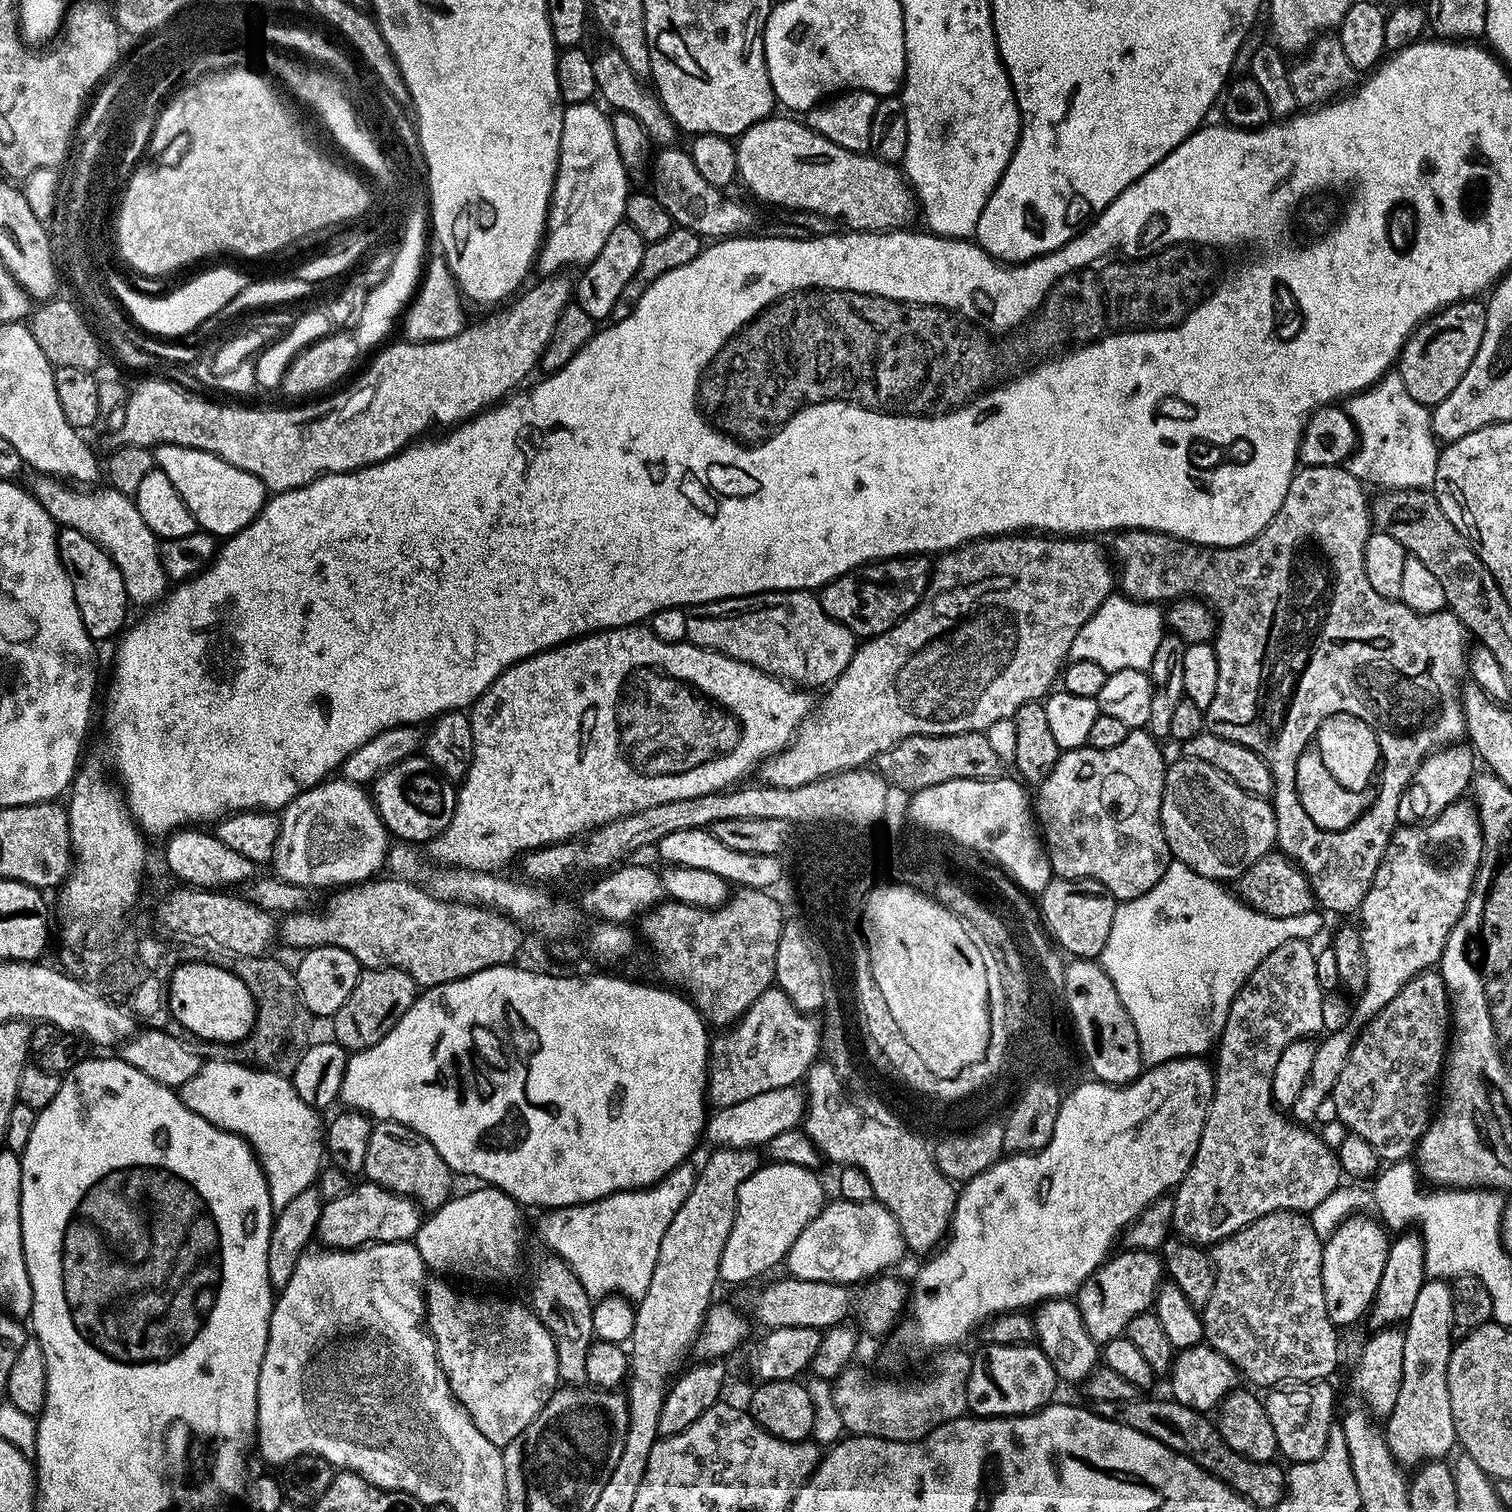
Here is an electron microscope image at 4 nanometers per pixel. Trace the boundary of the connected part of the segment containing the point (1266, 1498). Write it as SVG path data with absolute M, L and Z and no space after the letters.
M1137 1398L1126 1403L1099 1400L1095 1403L1094 1410L1107 1420L1128 1425L1139 1433L1161 1441L1168 1449L1190 1458L1198 1467L1229 1485L1240 1496L1246 1497L1258 1510L1274 1509L1283 1496L1286 1487L1283 1467L1280 1468L1279 1463L1273 1461L1258 1463L1231 1450L1205 1413L1195 1411L1171 1398L1165 1400Z

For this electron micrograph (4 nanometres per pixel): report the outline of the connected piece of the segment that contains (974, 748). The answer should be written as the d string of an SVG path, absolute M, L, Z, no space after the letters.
M963 732L949 736L911 736L898 742L878 758L878 768L893 785L907 790L947 786L951 780L991 780L1001 775L1000 755L982 732Z

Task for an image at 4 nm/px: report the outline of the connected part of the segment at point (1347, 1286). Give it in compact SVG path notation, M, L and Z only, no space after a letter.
M1368 1214L1348 1216L1337 1226L1333 1236L1324 1241L1322 1290L1326 1298L1326 1314L1332 1324L1343 1326L1365 1319L1376 1296L1378 1282L1382 1282L1389 1243L1390 1236L1384 1225Z

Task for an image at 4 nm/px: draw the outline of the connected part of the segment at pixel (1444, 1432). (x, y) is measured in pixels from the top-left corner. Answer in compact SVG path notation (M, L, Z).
M1444 1278L1425 1279L1414 1310L1410 1310L1410 1318L1402 1328L1405 1336L1402 1384L1394 1410L1382 1428L1392 1457L1408 1470L1447 1457L1447 1452L1458 1444L1454 1414L1450 1414L1450 1388L1446 1386L1446 1366L1450 1364L1454 1343L1453 1318L1451 1283Z

